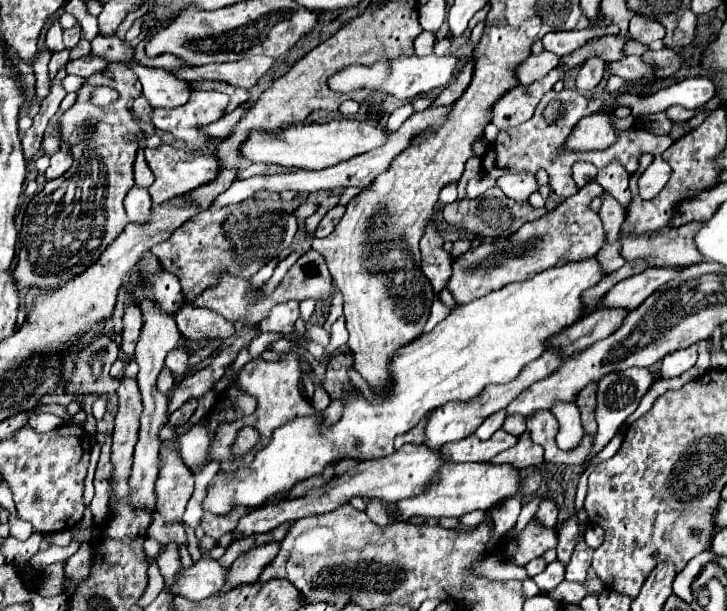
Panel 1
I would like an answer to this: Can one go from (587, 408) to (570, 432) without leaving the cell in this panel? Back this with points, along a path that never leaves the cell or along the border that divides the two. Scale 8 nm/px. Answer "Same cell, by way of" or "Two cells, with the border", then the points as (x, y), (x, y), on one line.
Two cells, with the border (576, 403), (580, 411), (582, 426), (586, 434)

